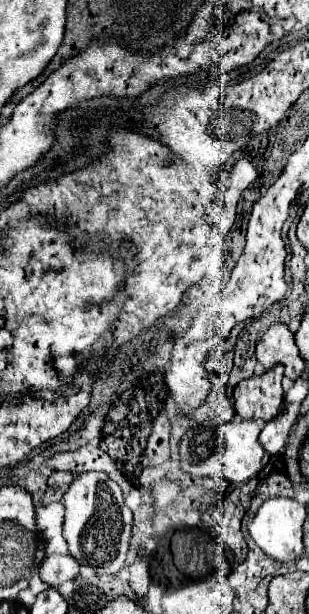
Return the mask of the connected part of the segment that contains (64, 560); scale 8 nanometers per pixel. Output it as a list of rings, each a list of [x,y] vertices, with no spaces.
[[[50,554],[40,566],[40,578],[52,586],[58,588],[60,584],[74,580],[80,572],[80,564],[72,556],[60,556],[60,554]]]

